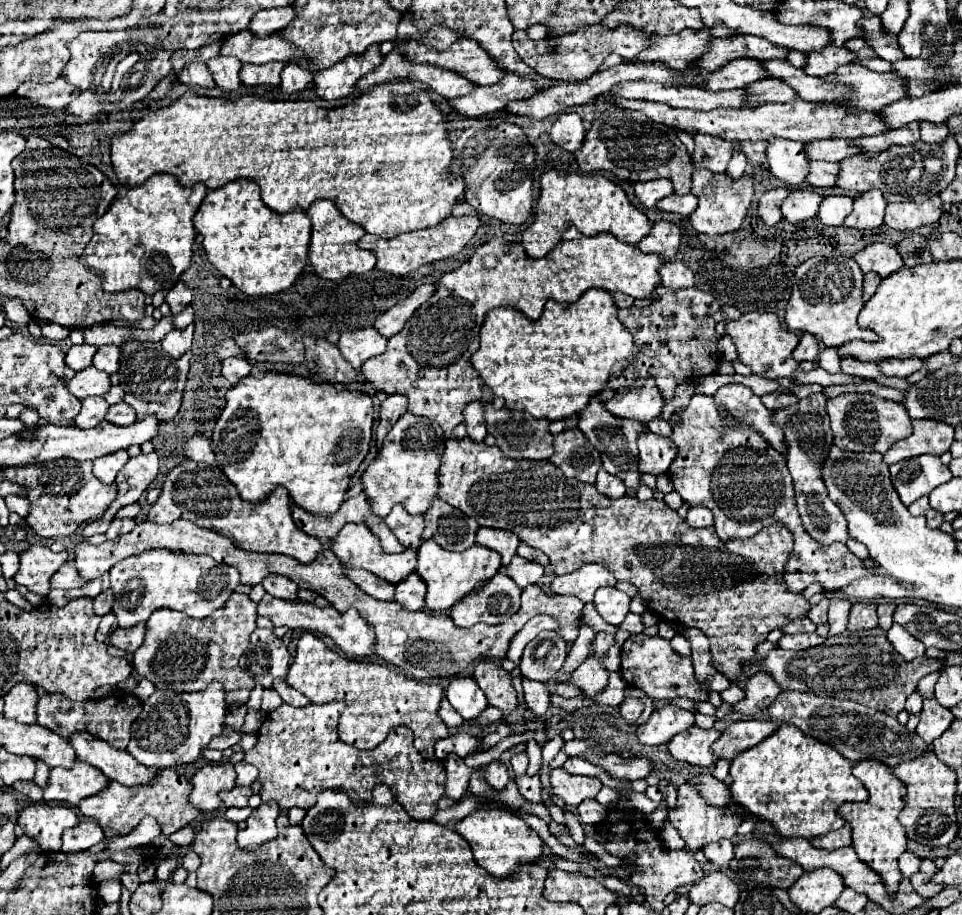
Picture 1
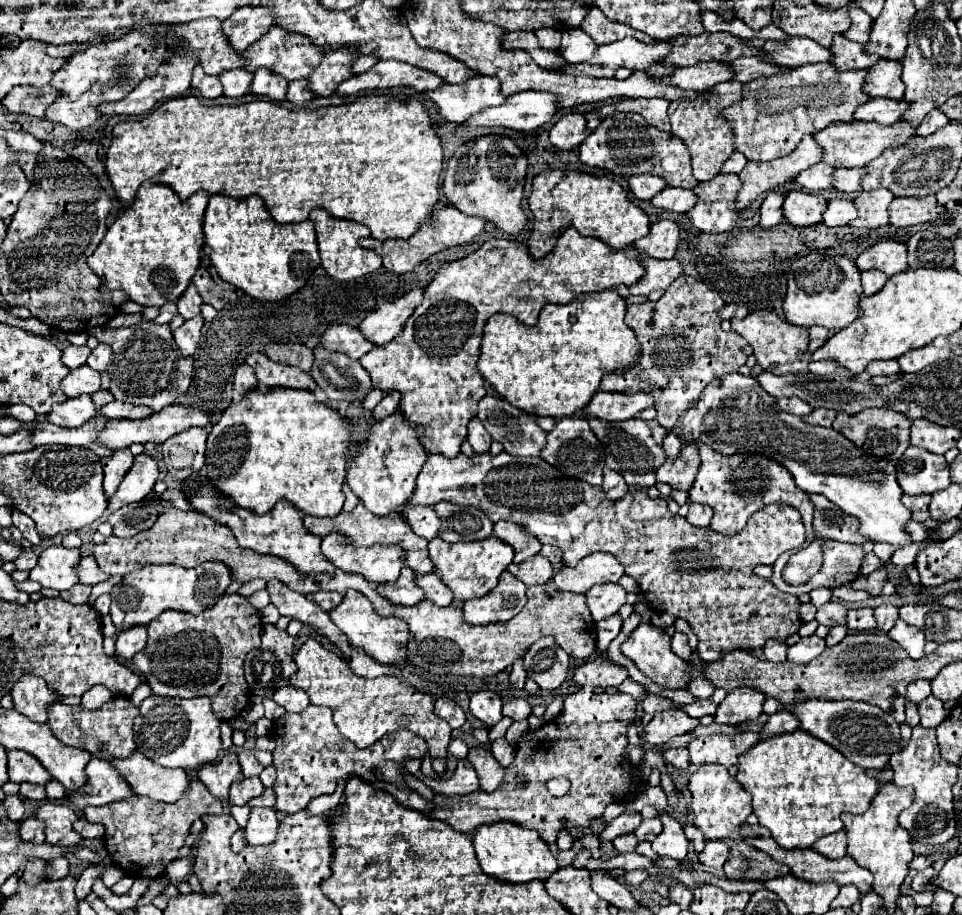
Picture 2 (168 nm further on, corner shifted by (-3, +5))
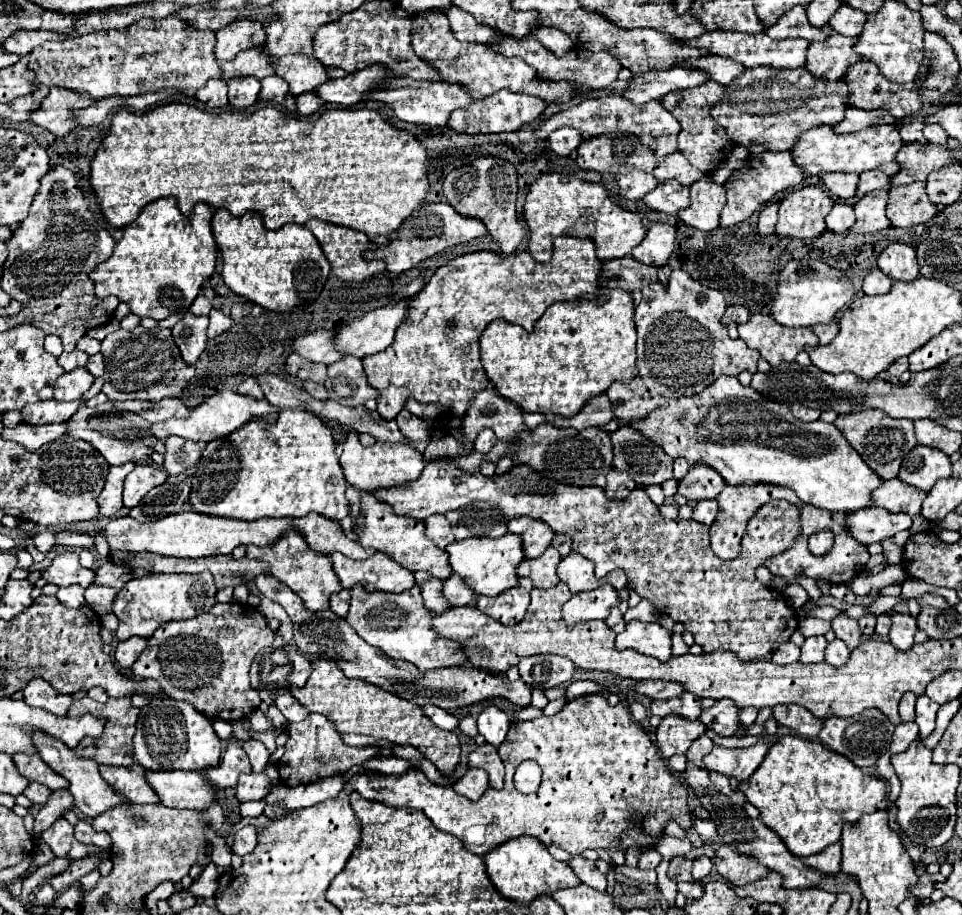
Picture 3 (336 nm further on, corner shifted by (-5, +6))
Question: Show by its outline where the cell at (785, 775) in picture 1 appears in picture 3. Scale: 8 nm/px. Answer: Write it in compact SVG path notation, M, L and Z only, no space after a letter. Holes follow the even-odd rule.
M796 735L780 737L778 743L770 747L768 755L764 757L756 773L748 781L740 783L738 789L746 795L746 799L752 805L758 807L762 823L768 825L772 831L776 831L784 841L784 845L788 847L788 851L796 857L816 855L828 845L840 841L840 831L844 823L860 821L862 815L874 813L878 807L882 807L882 801L886 799L886 783L882 779L864 775L860 767L852 765L852 761L840 757L838 753L828 751L826 745Z

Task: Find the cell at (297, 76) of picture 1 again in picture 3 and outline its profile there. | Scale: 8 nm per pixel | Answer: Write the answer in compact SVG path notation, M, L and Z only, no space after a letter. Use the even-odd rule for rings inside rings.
M302 93L300 97L296 97L296 105L300 115L312 115L322 107L322 101L320 97L316 97L316 93Z

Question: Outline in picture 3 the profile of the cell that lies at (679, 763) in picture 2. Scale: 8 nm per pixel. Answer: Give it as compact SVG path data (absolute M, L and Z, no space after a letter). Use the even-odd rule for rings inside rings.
M702 735L702 737L698 737L698 739L692 743L692 747L688 749L688 755L686 755L686 757L688 757L692 763L702 765L702 759L712 751L712 747L714 747L712 739L710 739L708 735Z

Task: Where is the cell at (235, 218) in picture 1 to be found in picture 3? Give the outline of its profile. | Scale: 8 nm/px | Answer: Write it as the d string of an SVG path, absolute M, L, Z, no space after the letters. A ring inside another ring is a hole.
M218 209L212 217L212 233L224 261L224 283L236 295L264 309L284 313L296 305L316 301L330 277L330 263L304 225L288 223L278 231L266 231L262 215L256 211L234 217L226 209Z

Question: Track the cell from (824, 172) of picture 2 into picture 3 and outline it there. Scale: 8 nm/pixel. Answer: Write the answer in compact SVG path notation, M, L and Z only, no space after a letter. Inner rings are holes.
M826 173L826 175L822 175L824 187L828 191L832 191L832 195L838 199L854 197L858 179L860 179L858 173Z

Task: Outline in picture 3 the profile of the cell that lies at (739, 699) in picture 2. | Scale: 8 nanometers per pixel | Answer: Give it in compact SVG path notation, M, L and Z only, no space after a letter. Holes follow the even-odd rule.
M720 699L716 701L710 709L704 709L704 713L700 713L698 717L708 729L712 729L714 733L722 735L722 737L730 737L736 733L736 729L740 727L738 721L738 709L732 701L728 699Z

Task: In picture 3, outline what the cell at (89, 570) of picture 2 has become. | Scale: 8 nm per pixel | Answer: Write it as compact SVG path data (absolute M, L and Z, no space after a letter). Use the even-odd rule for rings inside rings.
M104 563L98 571L96 571L96 585L110 585L114 589L122 589L126 581L132 579L132 571L128 571L124 565L114 565L114 563Z

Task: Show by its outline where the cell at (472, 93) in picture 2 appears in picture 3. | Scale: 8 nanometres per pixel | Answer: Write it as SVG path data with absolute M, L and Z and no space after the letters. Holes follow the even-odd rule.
M408 79L386 81L382 89L372 91L366 99L386 103L400 121L416 125L432 125L432 127L444 127L454 109L466 107L472 101L472 97L464 91L462 85L450 85L444 81L432 83L432 81L408 81Z

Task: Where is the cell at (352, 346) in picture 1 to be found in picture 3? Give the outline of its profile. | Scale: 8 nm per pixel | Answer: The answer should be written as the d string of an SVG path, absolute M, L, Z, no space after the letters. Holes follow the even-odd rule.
M320 329L320 331L314 331L310 335L296 337L292 341L292 349L294 349L294 353L302 355L306 361L332 365L332 363L336 363L336 361L342 359L342 355L334 349L332 339L334 339L332 333Z

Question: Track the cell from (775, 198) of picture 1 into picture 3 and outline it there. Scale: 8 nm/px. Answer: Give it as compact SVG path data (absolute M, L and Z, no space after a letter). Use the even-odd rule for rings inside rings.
M778 203L766 205L760 211L760 217L758 217L758 233L760 235L772 235L774 233L774 225L778 221L776 217L778 217Z

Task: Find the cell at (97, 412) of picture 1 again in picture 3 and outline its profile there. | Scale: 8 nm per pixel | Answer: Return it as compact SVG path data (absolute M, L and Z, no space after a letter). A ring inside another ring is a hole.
M40 401L36 405L26 405L20 411L20 423L28 425L50 425L50 423L66 423L84 403L82 401Z

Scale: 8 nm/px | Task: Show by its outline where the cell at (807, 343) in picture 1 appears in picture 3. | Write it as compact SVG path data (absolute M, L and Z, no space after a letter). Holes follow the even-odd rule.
M832 323L832 325L814 325L812 331L820 337L820 345L828 345L836 337L836 333L838 333L838 323Z

